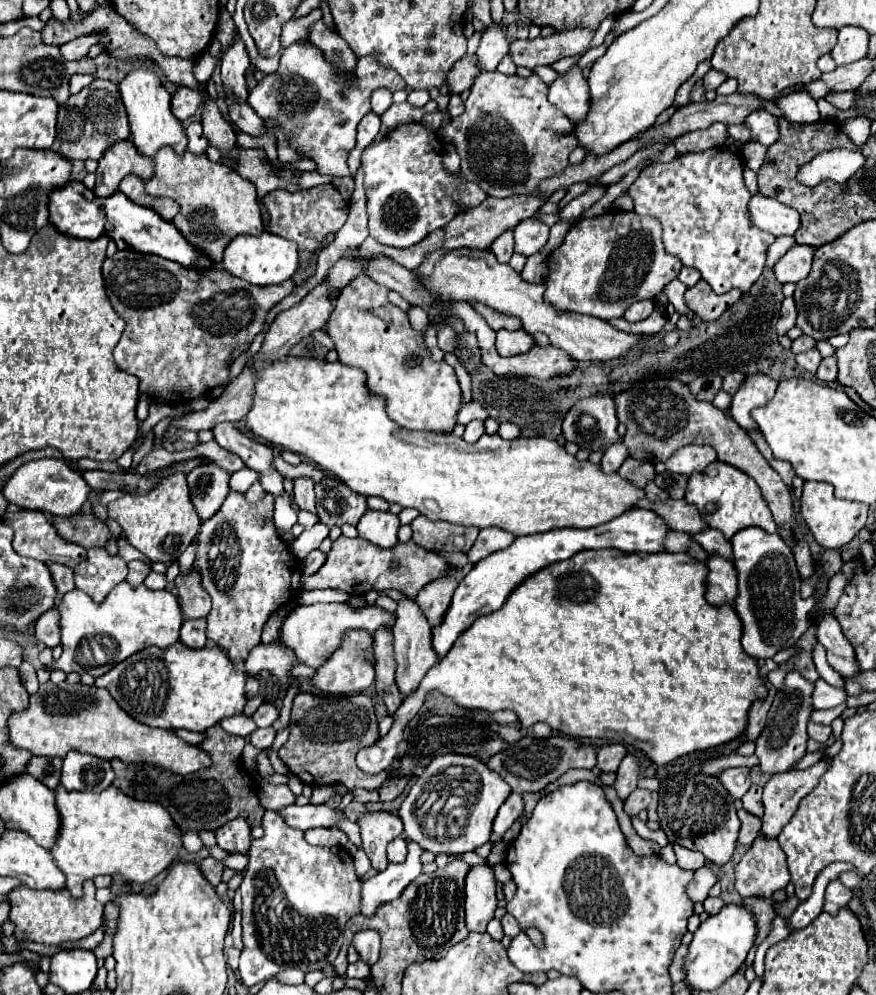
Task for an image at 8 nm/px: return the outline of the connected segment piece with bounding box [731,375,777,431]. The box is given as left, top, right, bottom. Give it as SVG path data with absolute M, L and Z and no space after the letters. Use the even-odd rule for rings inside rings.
M747 375L745 383L733 395L731 403L731 415L737 421L737 425L749 431L757 431L757 425L751 419L751 411L767 405L767 401L771 401L771 397L775 395L775 389L777 381L769 379L767 375Z

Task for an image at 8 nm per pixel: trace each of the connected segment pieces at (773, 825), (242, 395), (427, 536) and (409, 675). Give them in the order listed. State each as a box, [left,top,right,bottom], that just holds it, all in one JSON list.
[[761,757,833,837],[167,363,257,441],[413,515,479,553],[393,597,437,695]]

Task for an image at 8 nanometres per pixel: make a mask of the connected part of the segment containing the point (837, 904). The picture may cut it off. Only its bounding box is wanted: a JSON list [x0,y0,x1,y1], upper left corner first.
[825,879,853,915]

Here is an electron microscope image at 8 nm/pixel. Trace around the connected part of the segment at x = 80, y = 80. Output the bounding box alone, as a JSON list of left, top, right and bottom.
[71,75,95,93]

